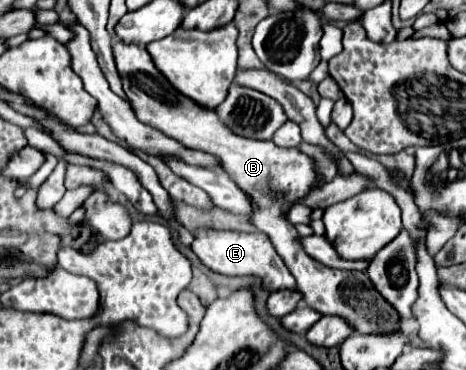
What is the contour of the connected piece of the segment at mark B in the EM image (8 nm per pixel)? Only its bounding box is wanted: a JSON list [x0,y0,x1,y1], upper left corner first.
[113,42,401,334]

